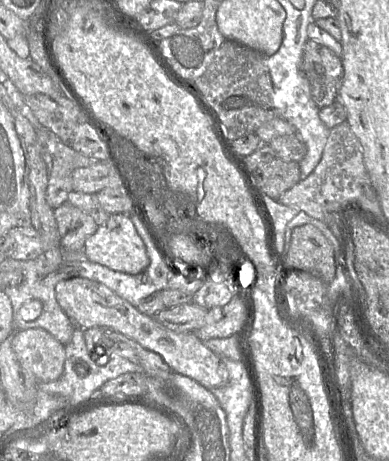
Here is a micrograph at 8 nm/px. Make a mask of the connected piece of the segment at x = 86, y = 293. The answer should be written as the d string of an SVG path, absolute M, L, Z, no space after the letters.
M80 277L63 280L55 286L55 297L70 321L76 326L80 326L81 329L100 327L123 334L143 348L160 355L173 372L187 376L208 389L222 386L228 379L228 372L221 357L208 349L193 332L179 333L166 328L155 318L140 313L136 307L101 283Z

